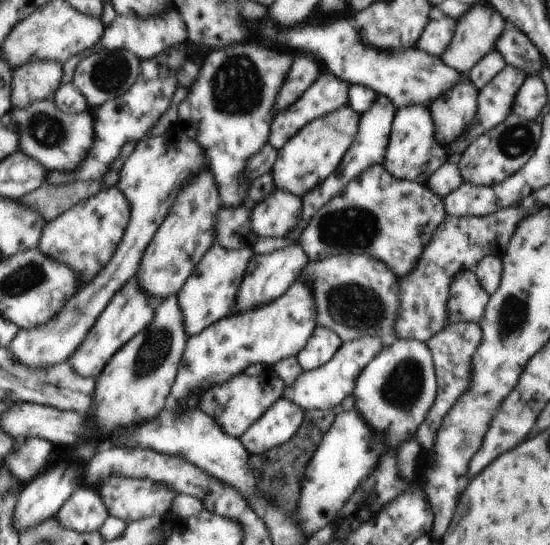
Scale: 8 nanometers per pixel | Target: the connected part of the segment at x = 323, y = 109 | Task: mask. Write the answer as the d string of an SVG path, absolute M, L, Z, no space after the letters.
M322 70L317 76L318 80L312 84L312 88L308 88L290 108L280 110L276 116L273 116L272 126L268 136L268 142L272 148L278 150L284 146L286 142L298 131L301 130L305 124L312 122L314 119L320 119L321 116L328 115L329 112L336 111L337 108L347 104L349 87L346 82L342 82L339 77L335 77L333 73Z

